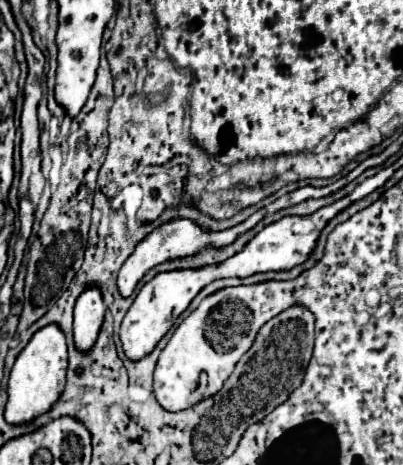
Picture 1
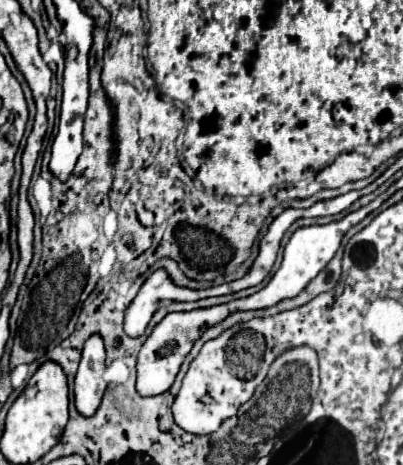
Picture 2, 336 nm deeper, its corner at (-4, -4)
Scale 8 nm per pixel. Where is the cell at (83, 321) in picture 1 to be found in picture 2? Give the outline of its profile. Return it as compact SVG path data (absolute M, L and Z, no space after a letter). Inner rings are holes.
M94 333L84 343L80 367L78 367L76 381L74 381L76 409L86 417L94 415L106 389L106 381L102 379L102 373L106 369L104 359L106 359L104 341L98 333Z

